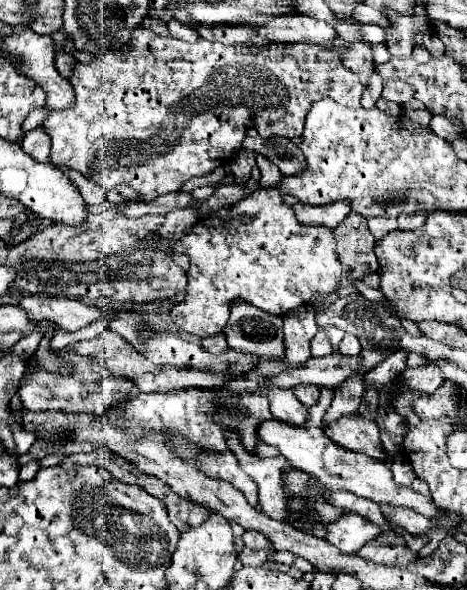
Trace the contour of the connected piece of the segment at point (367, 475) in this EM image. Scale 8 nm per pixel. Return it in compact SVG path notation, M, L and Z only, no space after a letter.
M320 389L320 401L308 409L308 421L304 425L288 425L280 419L262 419L258 423L256 435L262 443L276 447L292 467L298 467L306 473L312 473L322 483L330 483L330 487L352 491L360 497L366 497L374 503L392 503L392 505L406 505L418 511L424 517L438 517L438 507L432 503L430 497L412 491L412 487L400 487L392 481L392 471L384 459L374 459L362 453L354 453L338 443L330 441L322 431L322 417L326 409L332 405L334 389Z

